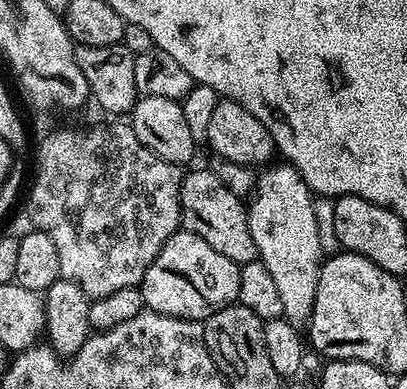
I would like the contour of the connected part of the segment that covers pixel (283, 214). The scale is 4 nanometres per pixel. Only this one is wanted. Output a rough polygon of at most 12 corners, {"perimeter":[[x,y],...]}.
{"perimeter":[[288,163],[247,201],[281,316],[305,327],[323,264],[315,194]]}

